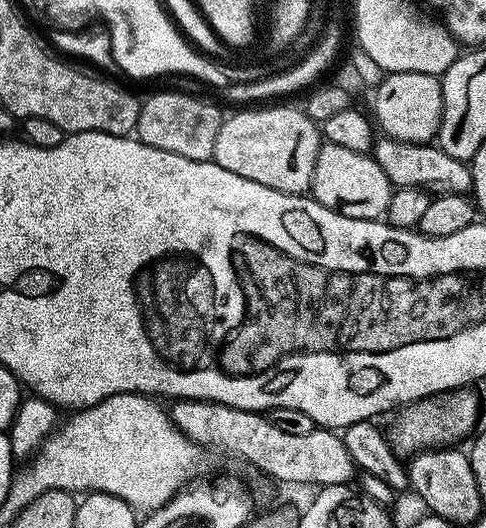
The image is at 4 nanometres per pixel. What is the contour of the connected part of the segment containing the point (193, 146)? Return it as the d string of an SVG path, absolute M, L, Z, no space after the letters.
M166 90L142 102L136 137L138 141L160 152L172 152L188 160L208 162L214 157L216 136L220 136L223 117L223 111L218 111L212 103L202 98L193 98L190 94L173 94Z

